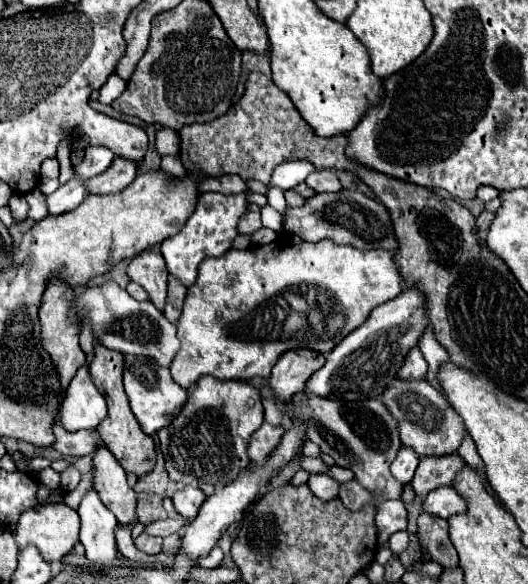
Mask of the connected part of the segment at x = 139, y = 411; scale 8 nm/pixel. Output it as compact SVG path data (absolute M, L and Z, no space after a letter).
M125 354L123 386L129 396L129 406L145 434L155 434L157 430L171 424L171 420L181 412L181 406L187 400L187 392L179 384L173 382L169 368L163 368L155 360L145 358L145 356Z

